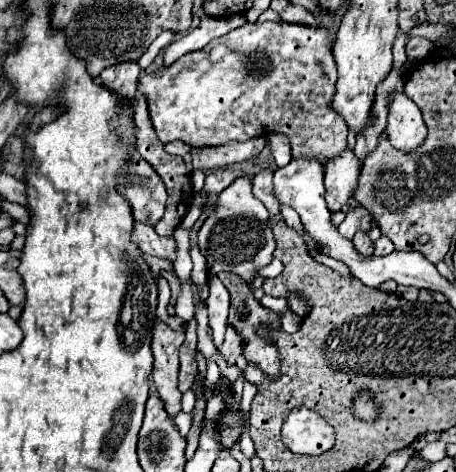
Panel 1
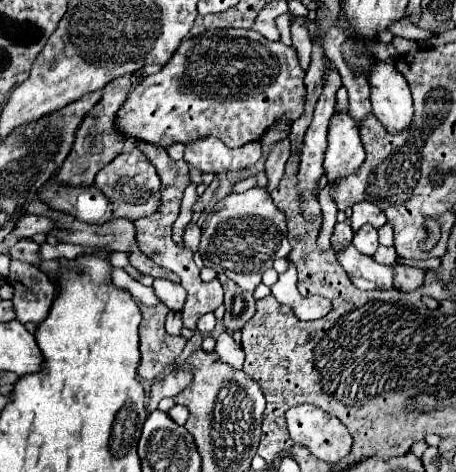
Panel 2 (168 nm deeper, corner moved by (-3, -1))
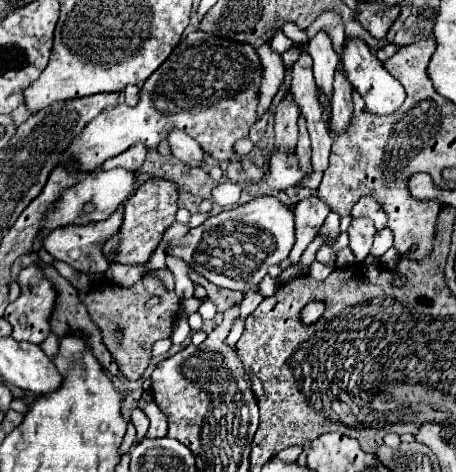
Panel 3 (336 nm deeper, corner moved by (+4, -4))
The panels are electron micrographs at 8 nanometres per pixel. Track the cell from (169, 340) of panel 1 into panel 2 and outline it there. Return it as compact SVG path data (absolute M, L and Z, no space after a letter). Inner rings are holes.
M141 306L143 322L139 328L141 336L141 364L137 368L143 380L155 380L167 366L173 366L177 356L185 348L183 336L169 336L165 332L167 306Z

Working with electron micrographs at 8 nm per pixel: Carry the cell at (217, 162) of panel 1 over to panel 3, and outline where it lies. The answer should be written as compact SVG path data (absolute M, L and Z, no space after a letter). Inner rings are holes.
M172 131L172 135L168 135L168 143L176 159L182 159L188 165L202 165L204 159L202 147L192 137L184 135L184 131Z

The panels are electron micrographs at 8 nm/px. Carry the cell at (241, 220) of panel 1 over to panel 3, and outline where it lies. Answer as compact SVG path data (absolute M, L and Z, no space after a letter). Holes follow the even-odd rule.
M258 197L246 205L222 211L210 217L204 225L190 229L184 239L174 239L164 253L184 259L196 273L210 283L236 291L252 291L268 267L284 261L294 245L294 213L276 197Z

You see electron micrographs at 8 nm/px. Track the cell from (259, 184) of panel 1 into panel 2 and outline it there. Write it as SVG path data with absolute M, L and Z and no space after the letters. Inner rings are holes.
M289 138L277 142L277 144L273 146L267 162L265 162L265 174L267 174L267 178L269 178L269 184L267 184L267 188L265 188L267 194L273 192L273 190L279 186L279 180L281 180L283 170L285 170L285 162L287 162L287 158L289 158L289 146L291 146L291 144L289 144Z

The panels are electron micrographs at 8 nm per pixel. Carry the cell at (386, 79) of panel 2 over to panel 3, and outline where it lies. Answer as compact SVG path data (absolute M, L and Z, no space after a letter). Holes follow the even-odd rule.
M352 37L352 39L346 39L344 41L344 47L342 47L342 67L344 67L344 73L346 73L346 79L352 83L352 87L364 97L366 101L366 107L376 113L376 115L388 115L388 113L394 113L402 103L404 103L404 87L384 69L384 65L376 59L376 55L372 55L370 47L358 39L358 37Z

